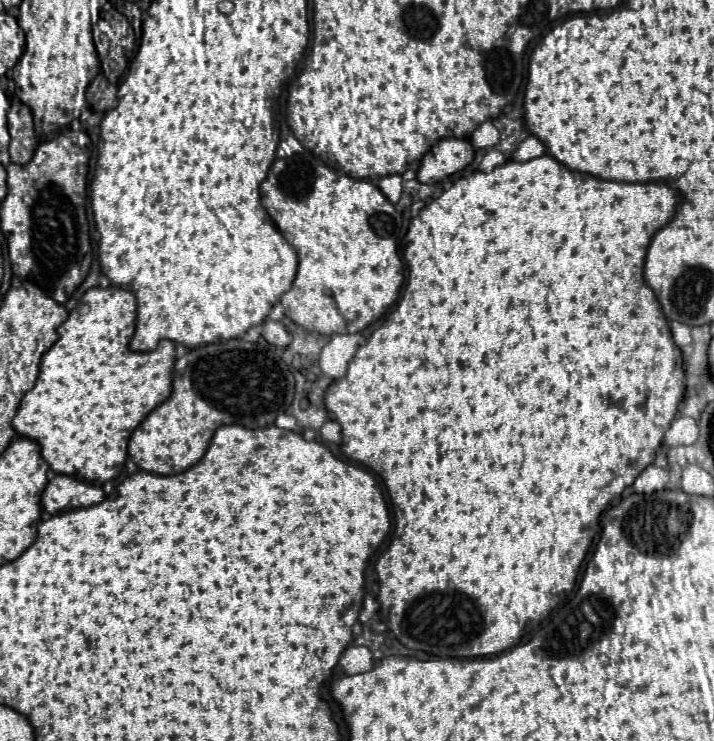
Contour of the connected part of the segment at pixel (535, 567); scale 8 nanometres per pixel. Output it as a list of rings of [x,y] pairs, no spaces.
[[[542,155],[530,161],[514,161],[508,159],[504,165],[492,169],[490,173],[484,171],[474,171],[470,177],[462,177],[458,179],[448,191],[444,191],[440,197],[436,197],[434,201],[430,201],[416,219],[412,219],[410,229],[406,233],[406,249],[404,249],[404,261],[408,265],[408,283],[406,283],[406,293],[402,295],[400,303],[396,305],[396,309],[386,317],[384,325],[378,327],[366,345],[362,345],[358,349],[358,353],[354,355],[354,359],[348,365],[348,373],[342,379],[336,379],[328,391],[326,391],[326,409],[330,413],[334,413],[334,419],[342,425],[342,451],[370,467],[374,473],[378,473],[390,493],[392,505],[394,505],[394,535],[392,535],[392,543],[390,547],[380,555],[378,563],[376,563],[376,573],[378,573],[378,583],[380,583],[380,593],[378,593],[378,603],[382,607],[382,619],[386,621],[388,629],[394,631],[394,635],[398,637],[398,641],[410,649],[418,649],[418,651],[426,651],[438,657],[484,657],[484,655],[494,655],[494,653],[502,653],[514,645],[520,643],[522,635],[528,629],[538,627],[548,615],[550,611],[558,605],[558,595],[570,593],[576,585],[576,577],[578,577],[578,569],[588,553],[588,547],[598,531],[600,525],[600,515],[602,511],[610,505],[610,501],[614,497],[620,497],[620,493],[630,487],[634,483],[634,479],[654,461],[658,447],[662,445],[664,433],[670,427],[670,423],[674,421],[678,407],[684,399],[684,363],[682,363],[682,353],[678,349],[678,345],[672,339],[670,333],[670,325],[662,313],[662,307],[654,295],[654,291],[648,287],[648,283],[644,281],[644,259],[648,253],[648,245],[652,241],[652,237],[666,227],[676,211],[680,207],[680,193],[678,189],[674,189],[668,183],[658,183],[658,181],[650,181],[650,183],[618,183],[618,181],[606,181],[606,179],[598,179],[594,175],[588,173],[580,173],[580,171],[572,171],[566,165],[562,165],[560,161],[556,161],[552,155]]]

